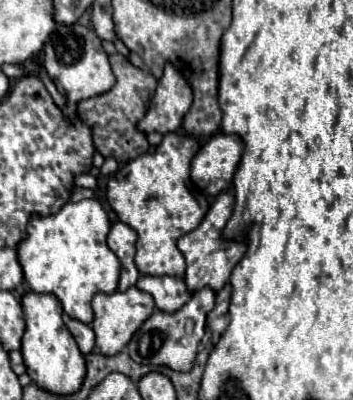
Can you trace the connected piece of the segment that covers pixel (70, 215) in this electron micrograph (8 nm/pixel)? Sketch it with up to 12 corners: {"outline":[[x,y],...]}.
{"outline":[[93,200],[33,216],[17,246],[33,292],[93,322],[119,258]]}

